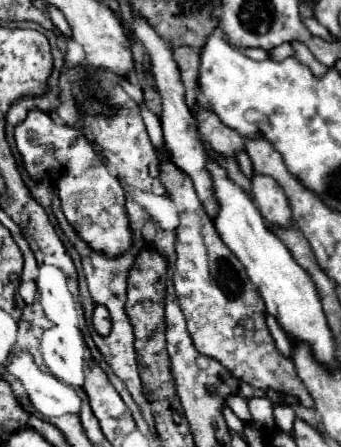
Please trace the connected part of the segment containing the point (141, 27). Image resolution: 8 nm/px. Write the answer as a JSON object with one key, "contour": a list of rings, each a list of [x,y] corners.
{"contour":[[[134,17],[134,35],[144,43],[146,51],[148,51],[148,57],[152,61],[152,71],[156,75],[156,85],[158,85],[158,91],[162,95],[162,131],[164,131],[164,141],[166,141],[166,149],[174,161],[174,165],[186,173],[192,183],[194,183],[194,189],[196,189],[196,195],[204,207],[204,211],[208,213],[210,219],[216,219],[218,211],[220,211],[220,203],[216,199],[216,193],[214,193],[214,181],[212,181],[212,175],[208,173],[208,155],[206,155],[206,149],[198,137],[198,131],[196,131],[196,123],[194,123],[194,117],[184,101],[184,87],[180,83],[180,75],[178,75],[178,67],[176,67],[176,61],[174,61],[174,55],[172,55],[172,49],[162,41],[158,39],[158,33],[144,21],[144,19],[138,19]]]}

